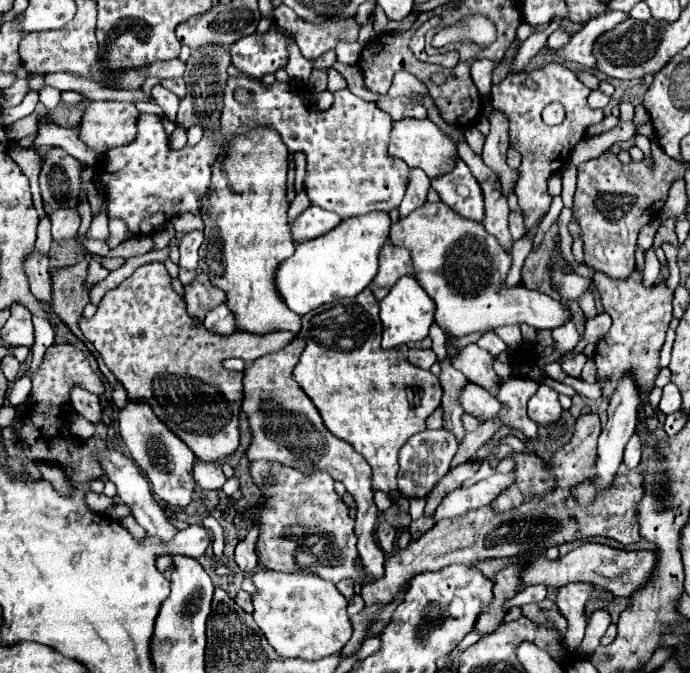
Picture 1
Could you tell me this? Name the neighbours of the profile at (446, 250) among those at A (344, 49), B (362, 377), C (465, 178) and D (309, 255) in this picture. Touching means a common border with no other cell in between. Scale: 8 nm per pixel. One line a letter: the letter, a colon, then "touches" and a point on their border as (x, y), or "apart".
A: apart
B: apart
C: touches (459, 212)
D: touches (389, 232)

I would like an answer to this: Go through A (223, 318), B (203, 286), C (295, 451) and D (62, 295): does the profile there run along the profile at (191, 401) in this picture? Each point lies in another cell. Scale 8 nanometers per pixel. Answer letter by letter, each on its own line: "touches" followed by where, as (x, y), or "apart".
A: touches (216, 333)
B: touches (190, 314)
C: touches (274, 351)
D: touches (80, 327)

